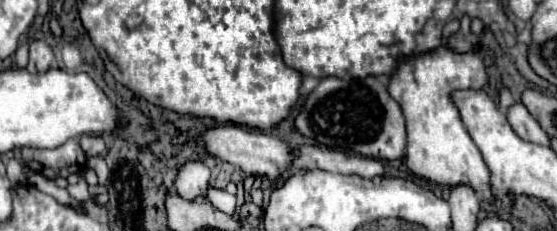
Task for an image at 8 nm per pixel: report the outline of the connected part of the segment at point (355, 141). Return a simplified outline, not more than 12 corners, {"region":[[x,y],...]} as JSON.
{"region":[[378,77],[306,97],[296,129],[330,149],[394,161],[404,115]]}

